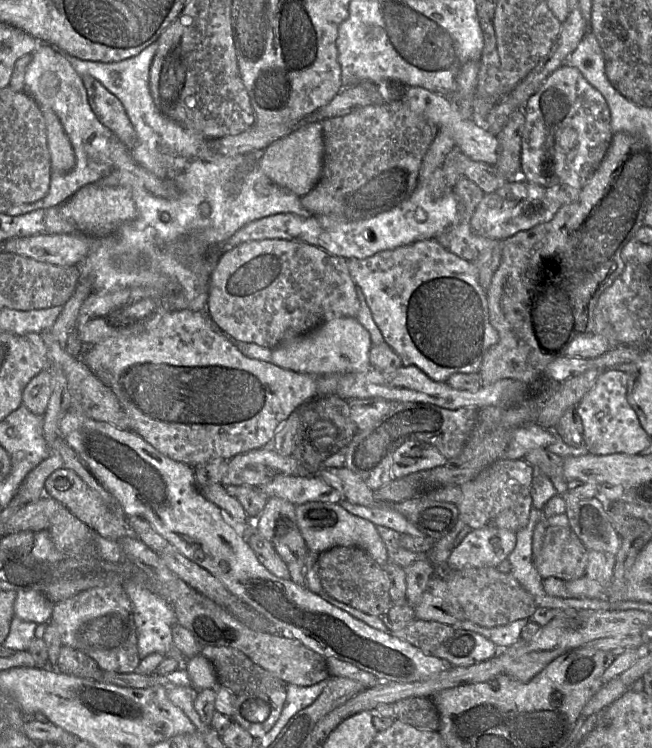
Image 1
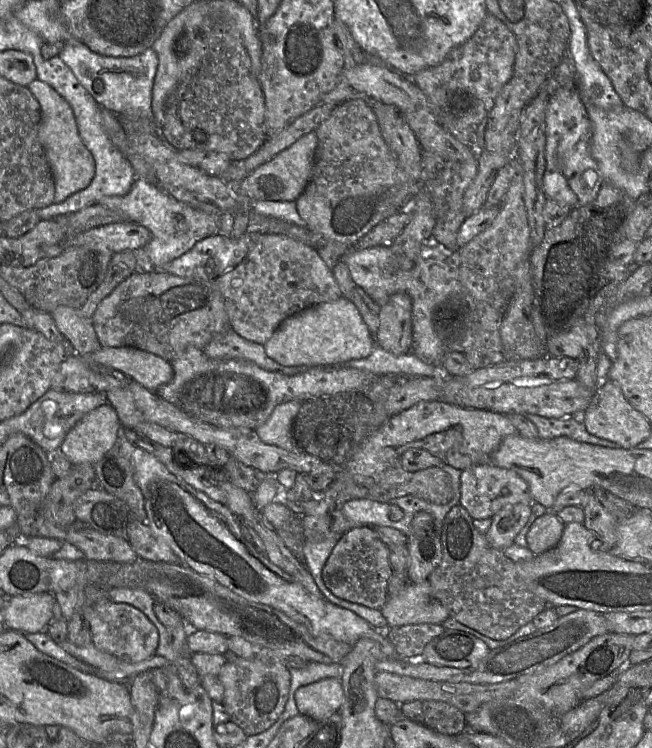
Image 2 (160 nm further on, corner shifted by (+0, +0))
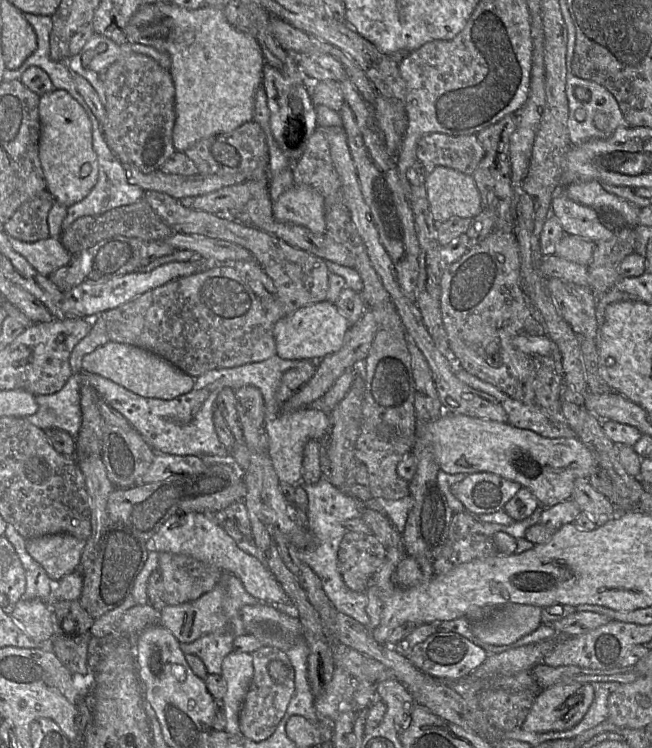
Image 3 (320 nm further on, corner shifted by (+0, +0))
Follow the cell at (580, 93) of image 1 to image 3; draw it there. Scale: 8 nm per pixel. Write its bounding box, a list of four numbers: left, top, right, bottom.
[551,184,615,244]

